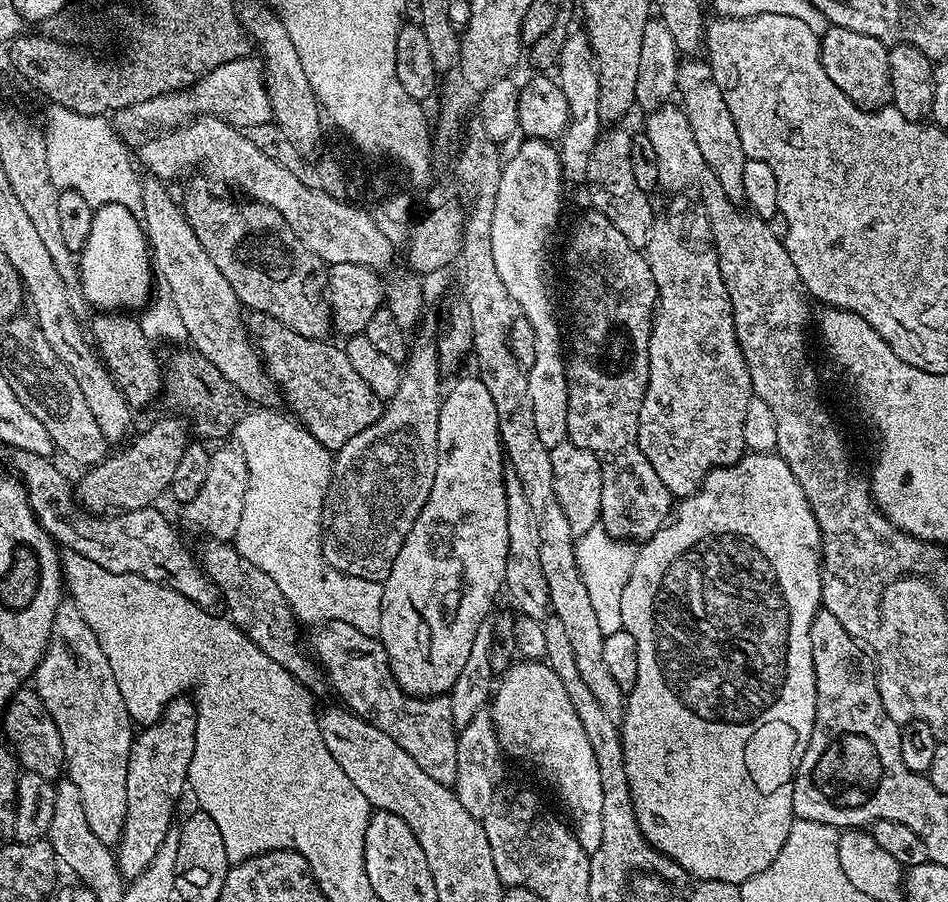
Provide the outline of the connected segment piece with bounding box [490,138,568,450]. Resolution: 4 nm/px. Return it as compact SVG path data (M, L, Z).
M531 138L523 141L525 144L513 154L507 157L506 163L500 169L500 181L498 182L498 194L494 202L494 222L490 222L490 246L494 250L494 266L498 266L498 276L502 278L502 284L506 286L506 290L516 301L519 315L524 316L530 322L530 326L534 326L534 366L527 369L528 381L530 382L530 399L534 405L534 426L538 426L538 438L542 442L542 446L552 449L558 446L558 442L568 439L568 431L566 430L566 410L568 409L568 369L566 367L566 348L560 345L560 328L556 325L556 304L552 301L552 296L548 293L548 280L544 277L544 259L548 256L548 239L552 236L552 231L556 228L556 223L560 220L560 207L564 204L564 187L566 181L564 171L560 165L560 153L547 140L533 140Z

